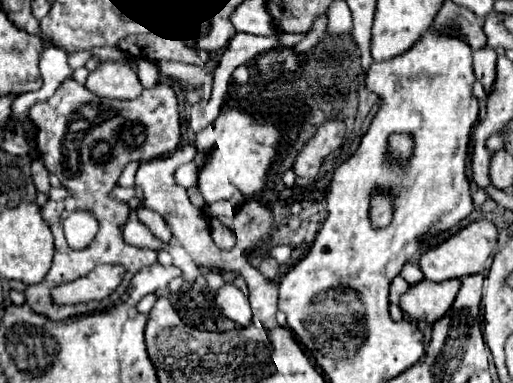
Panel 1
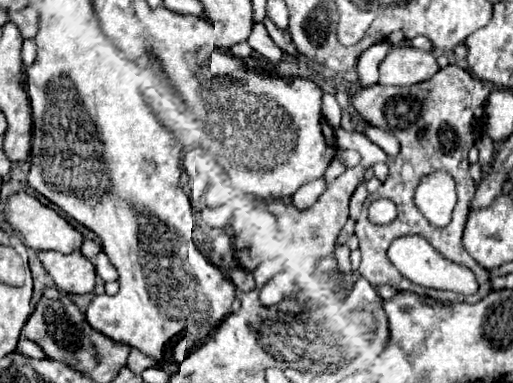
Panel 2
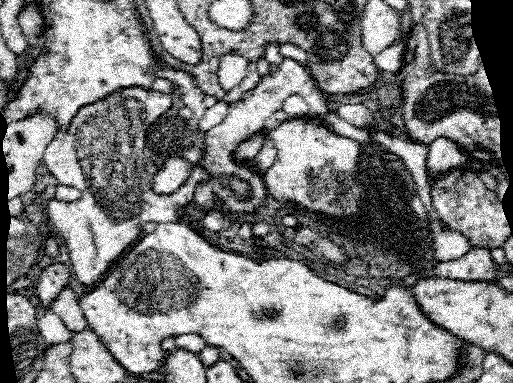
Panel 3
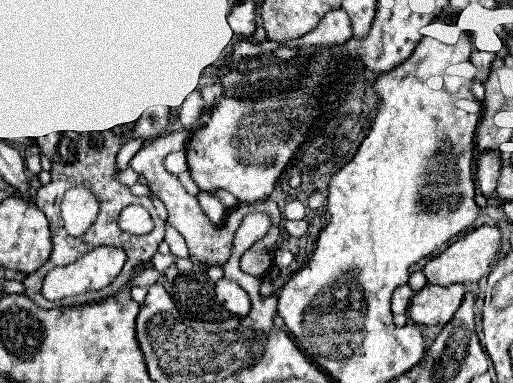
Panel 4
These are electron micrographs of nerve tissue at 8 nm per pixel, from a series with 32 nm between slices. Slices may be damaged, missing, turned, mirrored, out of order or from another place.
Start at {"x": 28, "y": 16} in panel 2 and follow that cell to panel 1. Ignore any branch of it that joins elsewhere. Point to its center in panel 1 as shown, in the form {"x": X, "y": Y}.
{"x": 485, "y": 61}

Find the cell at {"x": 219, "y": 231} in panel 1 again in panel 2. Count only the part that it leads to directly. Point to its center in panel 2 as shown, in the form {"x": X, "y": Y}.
{"x": 306, "y": 195}

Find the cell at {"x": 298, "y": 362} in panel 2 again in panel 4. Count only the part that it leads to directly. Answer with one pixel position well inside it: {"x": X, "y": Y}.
{"x": 198, "y": 361}

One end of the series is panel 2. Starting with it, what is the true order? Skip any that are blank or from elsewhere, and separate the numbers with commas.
2, 4, 3, 1

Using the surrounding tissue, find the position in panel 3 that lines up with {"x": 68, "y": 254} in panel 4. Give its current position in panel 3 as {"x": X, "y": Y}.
{"x": 189, "y": 8}

